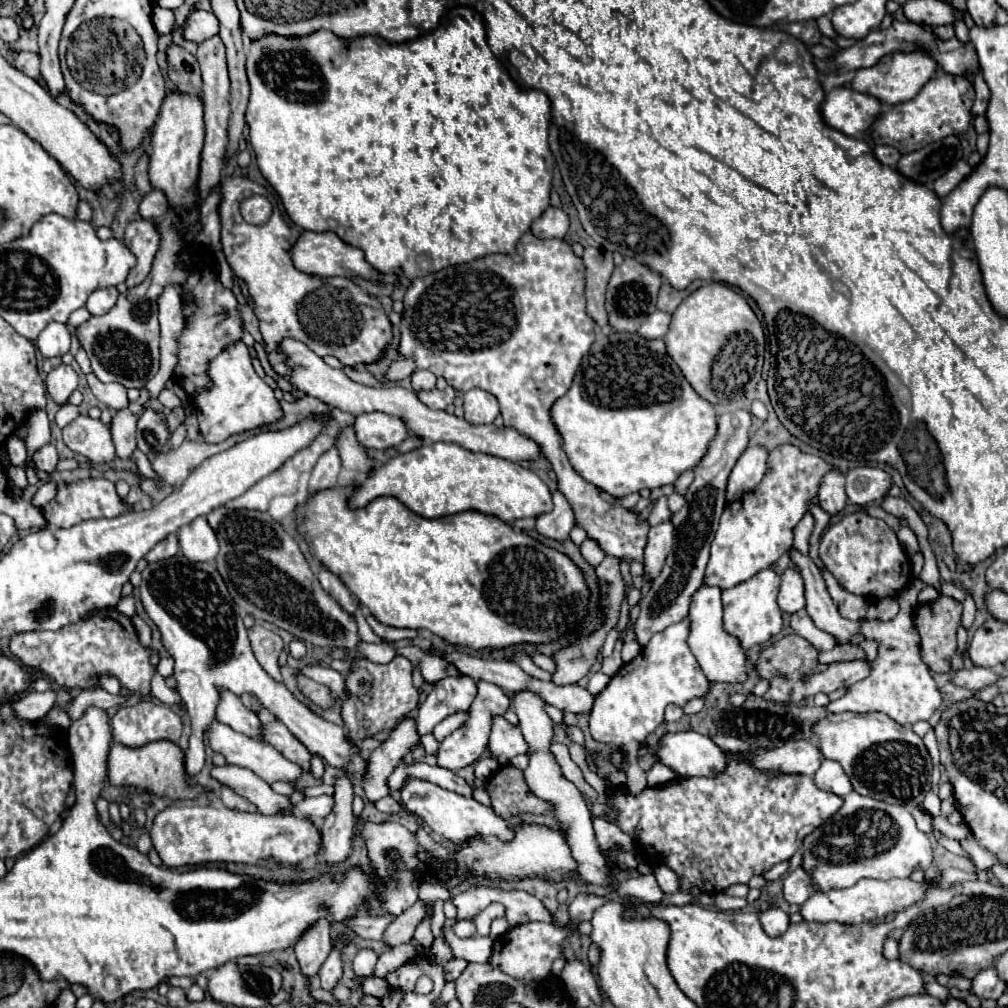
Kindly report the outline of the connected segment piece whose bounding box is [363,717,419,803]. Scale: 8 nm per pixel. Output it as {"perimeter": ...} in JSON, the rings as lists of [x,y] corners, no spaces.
{"perimeter":[[[405,717],[397,723],[387,741],[383,741],[367,759],[367,775],[363,777],[363,789],[371,803],[379,801],[389,793],[387,777],[399,765],[399,761],[417,747],[419,733],[415,731],[415,719]]]}

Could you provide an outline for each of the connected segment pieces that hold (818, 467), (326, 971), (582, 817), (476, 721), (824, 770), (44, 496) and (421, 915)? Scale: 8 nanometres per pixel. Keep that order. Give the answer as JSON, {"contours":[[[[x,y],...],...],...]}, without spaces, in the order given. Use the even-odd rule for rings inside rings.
{"contours":[[[[795,445],[773,449],[767,459],[763,481],[753,491],[743,493],[739,501],[725,507],[711,543],[711,557],[703,585],[731,589],[771,567],[781,555],[785,555],[793,545],[793,527],[807,513],[807,503],[817,495],[823,475],[831,469],[835,467],[825,463],[821,457],[799,451]]],[[[333,949],[333,951],[329,953],[329,957],[325,959],[323,967],[321,967],[319,973],[317,973],[317,983],[319,983],[323,989],[331,991],[331,989],[337,985],[337,981],[341,979],[341,971],[343,971],[341,953],[339,953],[339,949]]],[[[517,691],[513,695],[513,709],[519,717],[519,729],[529,745],[529,767],[523,771],[525,781],[531,789],[531,793],[543,801],[547,801],[551,807],[549,811],[555,817],[555,823],[559,825],[559,829],[565,833],[567,845],[571,849],[571,855],[577,863],[577,875],[583,883],[593,883],[593,885],[601,885],[601,887],[609,887],[613,885],[613,871],[607,865],[605,855],[599,851],[599,845],[595,841],[595,833],[593,833],[593,823],[589,817],[589,809],[579,793],[579,789],[567,781],[561,773],[559,763],[555,761],[553,753],[549,751],[551,747],[551,739],[553,739],[553,721],[545,711],[545,701],[535,695],[533,691]]],[[[479,681],[479,685],[477,685],[477,697],[471,703],[471,707],[467,709],[469,717],[467,717],[467,721],[457,731],[453,731],[449,737],[445,737],[441,741],[439,751],[437,751],[437,765],[445,767],[445,769],[451,769],[451,771],[457,771],[461,767],[467,767],[467,765],[475,763],[483,755],[483,751],[487,749],[493,717],[503,715],[509,709],[509,705],[511,705],[511,701],[509,701],[509,697],[505,695],[505,691],[501,687],[495,687],[495,683]]],[[[825,759],[821,763],[819,771],[815,773],[815,785],[819,789],[829,791],[829,793],[835,793],[839,797],[845,797],[847,793],[853,791],[851,781],[847,779],[843,767],[837,761],[831,761],[831,759]]],[[[43,483],[43,485],[37,489],[35,497],[33,497],[33,505],[35,505],[35,507],[43,507],[43,505],[49,503],[55,495],[57,495],[57,483]]],[[[417,899],[417,903],[413,907],[409,907],[405,913],[395,917],[395,921],[387,927],[387,931],[383,935],[383,943],[391,945],[391,947],[409,943],[413,939],[417,925],[427,917],[427,909],[429,907],[421,899]]]]}

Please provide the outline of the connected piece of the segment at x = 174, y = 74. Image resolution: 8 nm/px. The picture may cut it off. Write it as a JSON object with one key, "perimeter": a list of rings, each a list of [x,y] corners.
{"perimeter":[[[173,43],[167,47],[165,53],[167,53],[167,73],[169,79],[175,83],[175,87],[183,93],[201,95],[201,73],[195,55],[187,53],[183,47]]]}

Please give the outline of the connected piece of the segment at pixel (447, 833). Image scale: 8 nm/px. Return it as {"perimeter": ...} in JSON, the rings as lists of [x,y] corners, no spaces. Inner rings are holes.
{"perimeter":[[[407,779],[405,787],[401,789],[401,795],[403,795],[403,805],[407,807],[407,811],[421,817],[437,835],[441,835],[457,845],[465,845],[469,839],[473,839],[477,835],[497,837],[503,843],[509,843],[515,837],[513,827],[503,817],[499,817],[491,807],[481,805],[473,797],[457,795],[453,791],[447,791],[439,785],[433,785],[429,781],[421,781],[421,779]]]}

